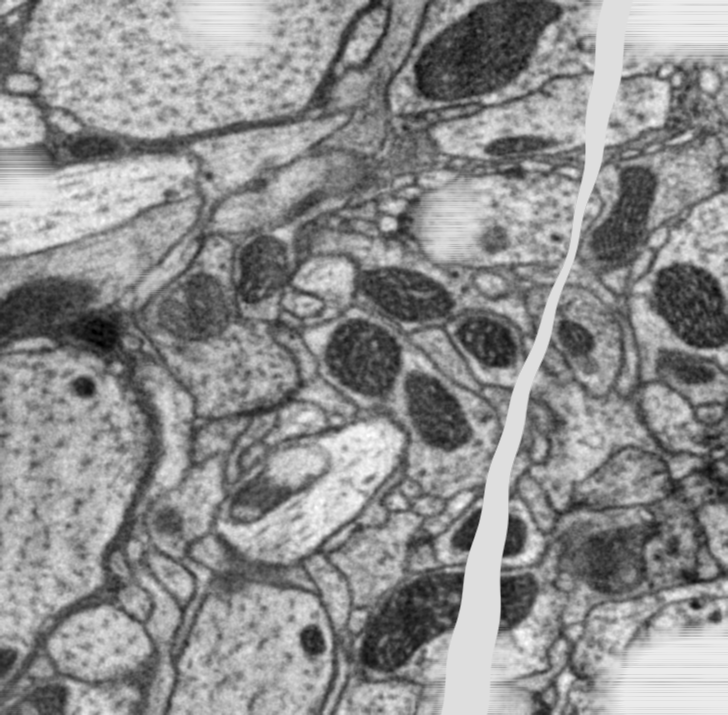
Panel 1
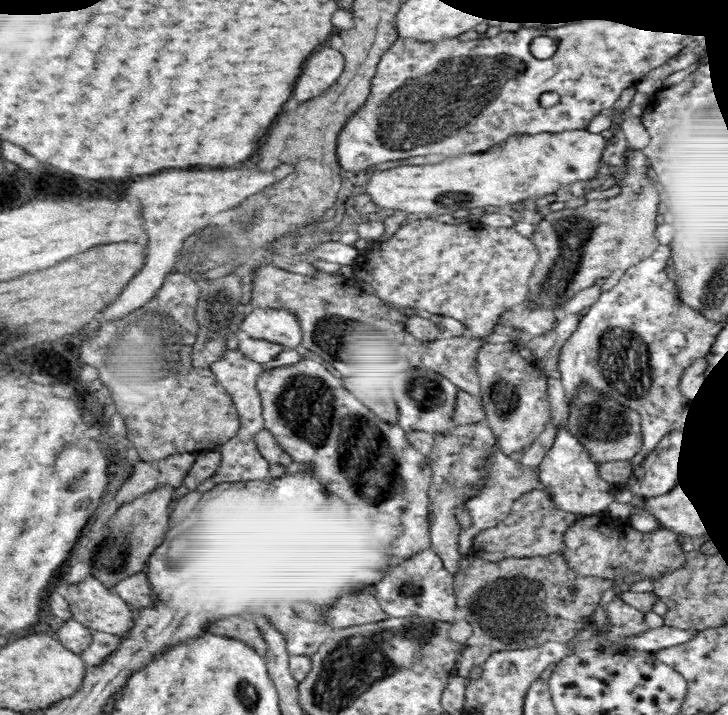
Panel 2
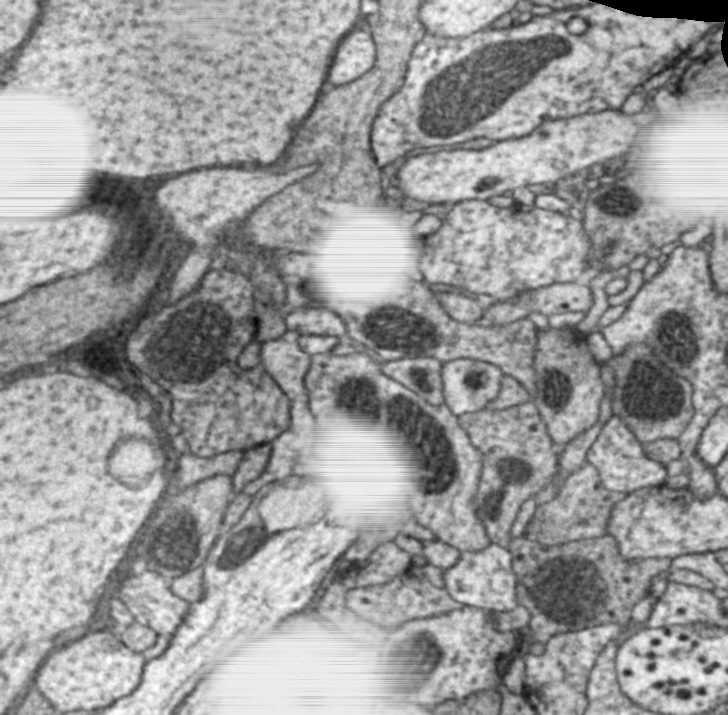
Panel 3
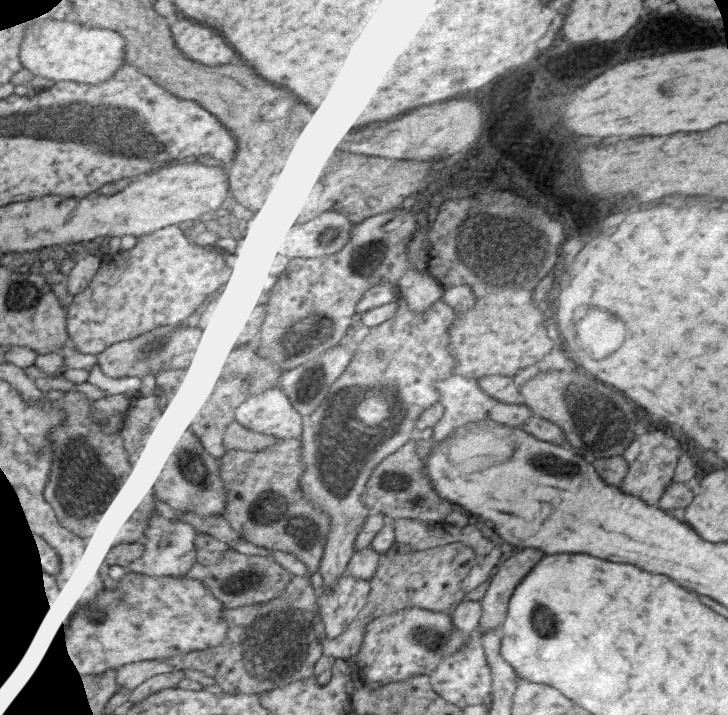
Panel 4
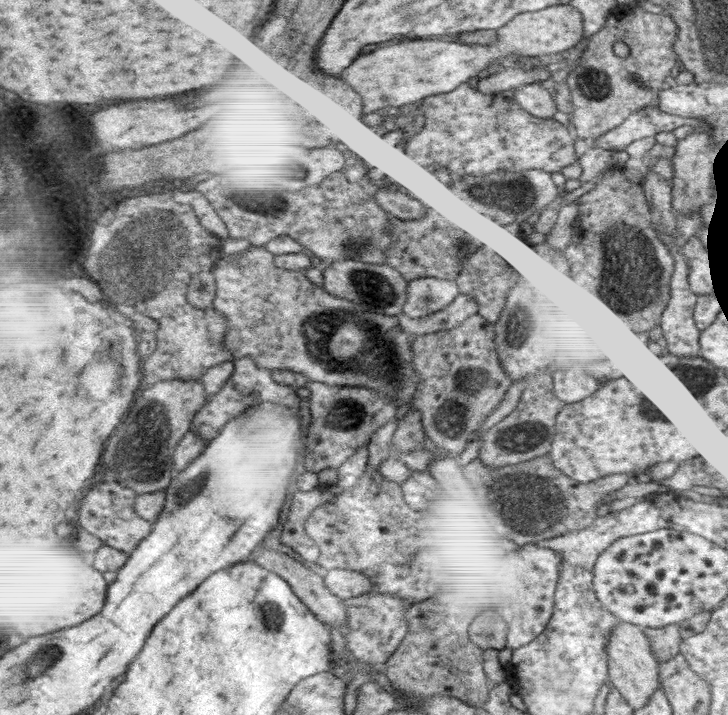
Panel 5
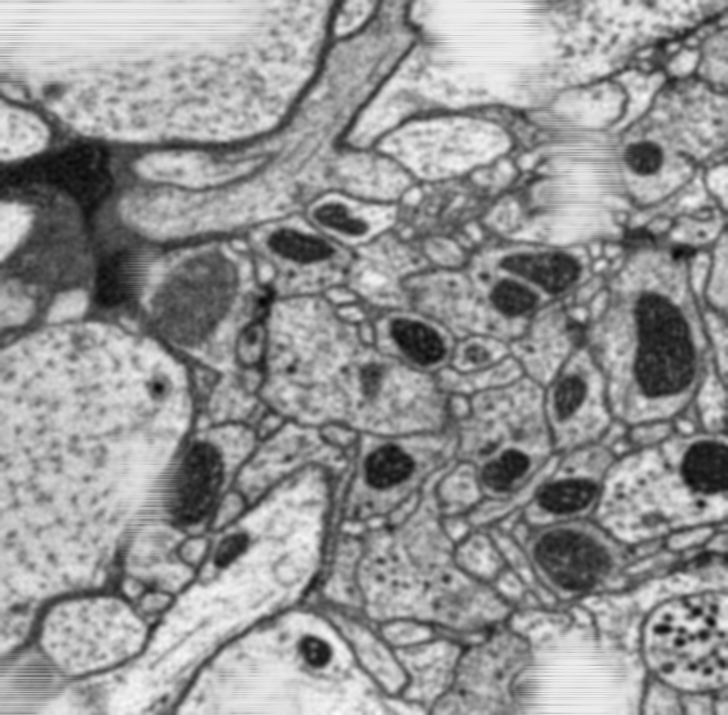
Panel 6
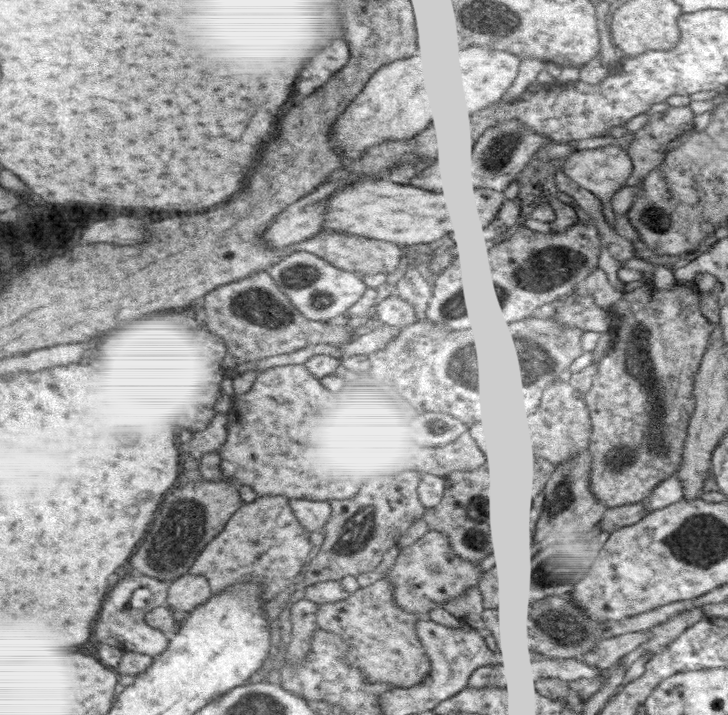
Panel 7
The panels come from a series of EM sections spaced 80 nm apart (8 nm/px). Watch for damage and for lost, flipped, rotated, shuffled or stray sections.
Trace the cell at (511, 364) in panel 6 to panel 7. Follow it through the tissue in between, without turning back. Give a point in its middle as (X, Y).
(465, 456)

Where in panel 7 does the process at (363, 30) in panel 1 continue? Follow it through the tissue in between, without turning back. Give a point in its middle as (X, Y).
(331, 62)

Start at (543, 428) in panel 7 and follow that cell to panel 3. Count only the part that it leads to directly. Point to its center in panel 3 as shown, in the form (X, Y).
(399, 317)

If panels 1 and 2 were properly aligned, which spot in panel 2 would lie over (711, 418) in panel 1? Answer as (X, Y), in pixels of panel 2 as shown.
(621, 471)

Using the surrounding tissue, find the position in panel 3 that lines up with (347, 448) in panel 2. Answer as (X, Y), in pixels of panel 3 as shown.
(401, 436)

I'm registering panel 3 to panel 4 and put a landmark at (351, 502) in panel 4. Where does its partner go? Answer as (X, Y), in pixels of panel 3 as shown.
(433, 500)

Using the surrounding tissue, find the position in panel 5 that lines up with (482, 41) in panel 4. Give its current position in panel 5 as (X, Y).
(67, 64)

